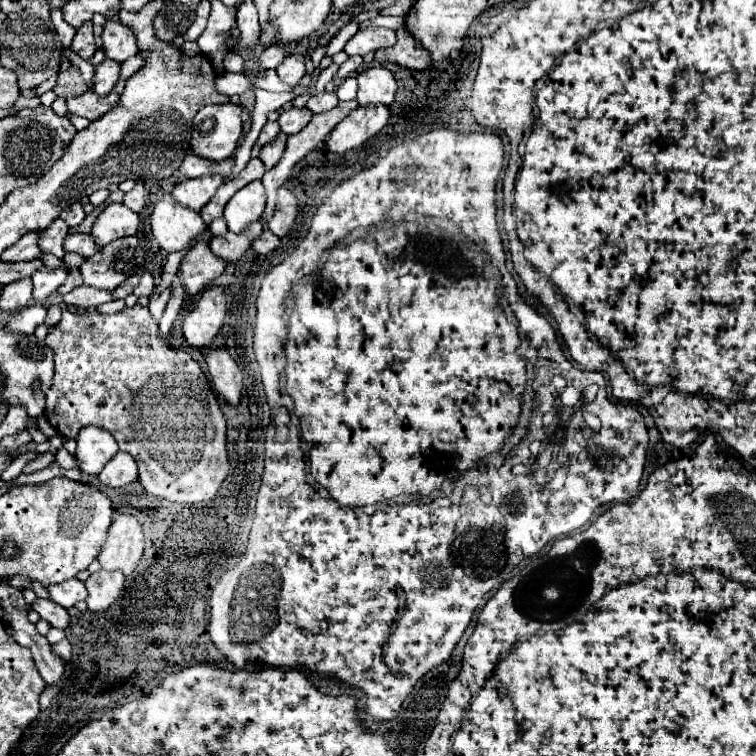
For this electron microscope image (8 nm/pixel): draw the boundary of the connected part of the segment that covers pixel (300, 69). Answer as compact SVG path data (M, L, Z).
M288 54L284 58L284 62L276 68L276 74L282 82L288 82L290 86L296 86L302 80L302 76L306 74L304 56L302 54Z

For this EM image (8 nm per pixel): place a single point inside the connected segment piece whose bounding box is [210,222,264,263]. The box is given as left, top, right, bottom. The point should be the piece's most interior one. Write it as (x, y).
(231, 247)

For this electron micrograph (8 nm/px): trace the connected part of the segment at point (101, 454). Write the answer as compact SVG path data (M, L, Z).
M86 426L76 438L76 462L80 472L98 474L118 452L118 444L110 432L100 426Z

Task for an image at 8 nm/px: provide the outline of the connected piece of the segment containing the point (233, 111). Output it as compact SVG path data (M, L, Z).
M232 102L222 106L204 106L198 116L194 116L190 140L192 152L210 160L232 156L242 136L240 112L242 106Z

